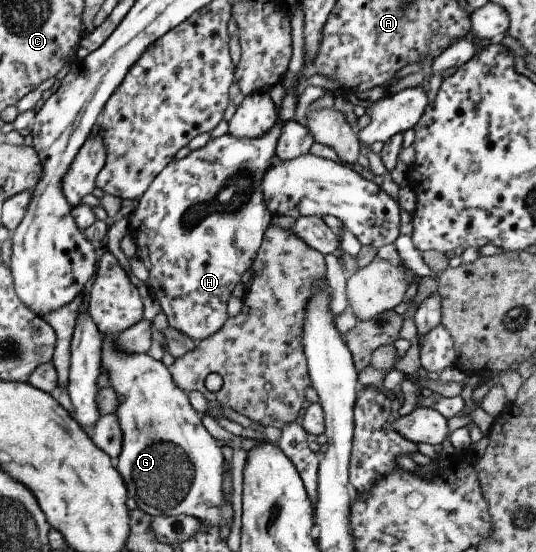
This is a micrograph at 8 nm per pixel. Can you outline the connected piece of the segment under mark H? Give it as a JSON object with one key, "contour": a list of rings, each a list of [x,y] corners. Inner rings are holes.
{"contour":[[[286,88],[286,91],[278,111],[279,121],[268,133],[254,140],[228,133],[212,138],[206,146],[193,150],[183,159],[172,160],[150,184],[130,215],[131,233],[138,247],[136,257],[149,269],[147,284],[152,287],[152,295],[160,302],[169,327],[193,340],[210,337],[224,325],[228,319],[228,299],[243,273],[250,272],[264,234],[271,226],[273,215],[266,207],[261,183],[262,176],[276,157],[277,139],[283,123],[295,119],[298,96],[295,88]]]}

